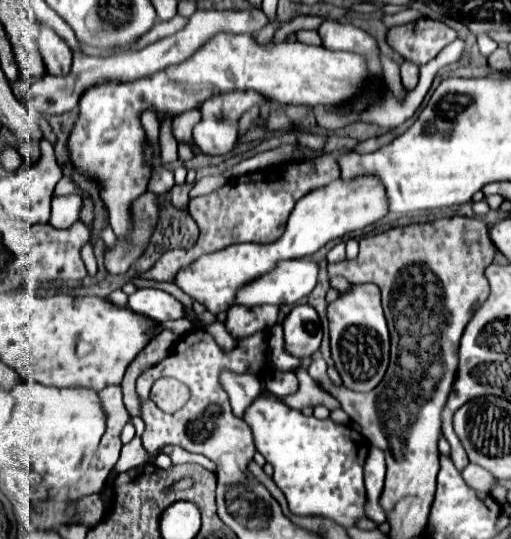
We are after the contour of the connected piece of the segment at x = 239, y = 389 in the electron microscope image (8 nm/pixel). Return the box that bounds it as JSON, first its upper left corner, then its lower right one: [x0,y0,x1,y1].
[220,373,264,419]

